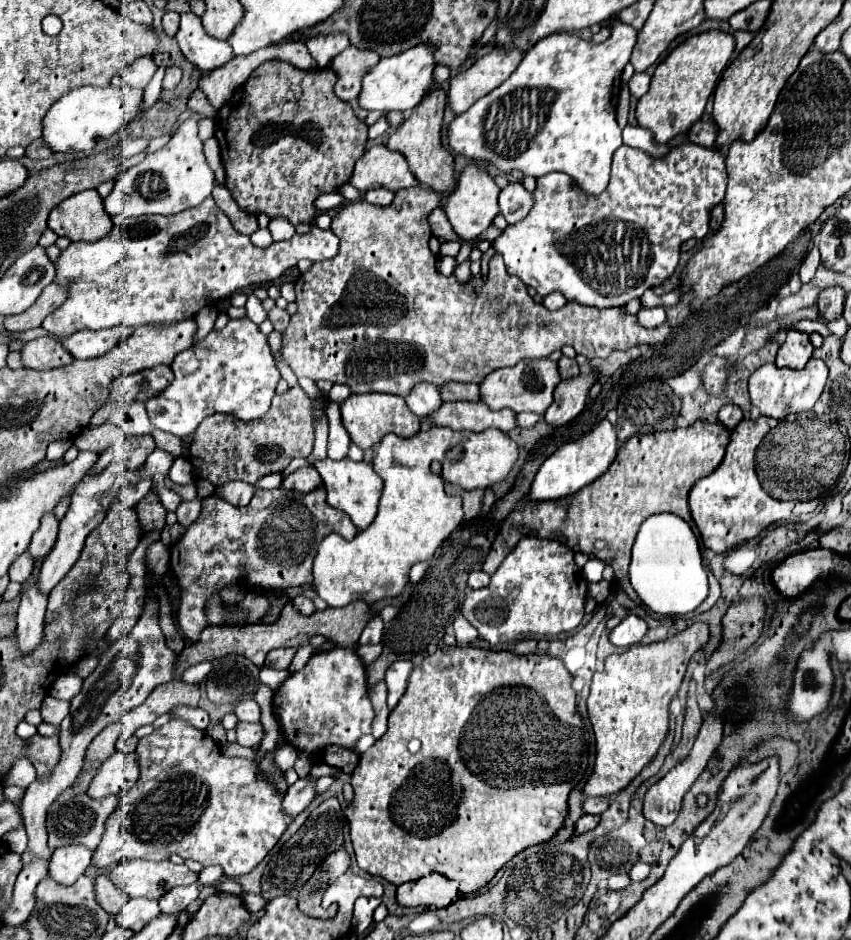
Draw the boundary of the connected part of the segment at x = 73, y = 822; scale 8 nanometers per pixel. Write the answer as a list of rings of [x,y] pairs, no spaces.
[[[68,788],[66,792],[62,792],[58,796],[56,804],[50,806],[50,814],[48,814],[48,846],[60,848],[60,846],[68,846],[68,844],[84,844],[94,852],[98,848],[100,840],[102,840],[104,822],[116,810],[118,804],[120,804],[118,796],[106,796],[102,800],[92,800],[88,794],[76,796],[72,792],[72,788]]]

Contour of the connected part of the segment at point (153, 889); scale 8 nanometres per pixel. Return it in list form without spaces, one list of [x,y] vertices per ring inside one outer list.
[[[126,860],[112,868],[110,880],[124,890],[128,898],[152,898],[160,900],[170,888],[188,886],[198,880],[198,874],[184,864],[176,866],[170,860]]]

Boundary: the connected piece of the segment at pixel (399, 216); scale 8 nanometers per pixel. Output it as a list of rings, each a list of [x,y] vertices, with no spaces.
[[[418,184],[418,188],[404,188],[404,190],[396,192],[394,202],[390,206],[374,206],[374,204],[358,200],[354,204],[344,204],[338,210],[338,214],[332,218],[332,232],[340,238],[340,252],[332,260],[314,262],[314,266],[310,268],[310,272],[306,272],[306,274],[302,274],[298,278],[298,282],[296,282],[296,304],[298,304],[298,312],[292,316],[288,328],[282,334],[282,356],[290,364],[290,368],[294,370],[296,376],[306,376],[306,378],[312,378],[314,382],[316,380],[330,380],[330,382],[346,384],[352,390],[352,394],[386,392],[386,394],[396,394],[396,396],[406,398],[408,392],[412,392],[412,388],[416,384],[422,384],[422,382],[434,384],[438,388],[444,386],[444,384],[448,384],[448,382],[462,382],[462,384],[464,382],[474,382],[474,384],[480,384],[480,380],[484,380],[484,376],[488,376],[490,372],[494,372],[498,368],[514,366],[520,360],[548,358],[552,352],[562,350],[564,346],[572,346],[578,354],[582,354],[586,358],[602,358],[602,360],[606,360],[614,350],[628,350],[628,348],[634,348],[634,346],[640,346],[640,344],[652,346],[652,344],[664,342],[670,336],[672,328],[670,328],[668,322],[662,324],[662,326],[656,326],[656,328],[642,328],[638,324],[638,318],[634,314],[628,314],[624,308],[604,308],[604,310],[598,310],[598,308],[576,304],[576,302],[566,302],[560,310],[550,312],[542,304],[534,302],[534,298],[528,294],[526,284],[520,278],[510,276],[506,272],[502,256],[496,256],[496,254],[490,260],[490,270],[488,270],[486,276],[480,272],[476,276],[470,276],[468,282],[454,280],[454,276],[442,276],[436,270],[436,260],[438,258],[436,258],[436,254],[428,246],[428,240],[432,236],[432,230],[430,230],[430,224],[428,224],[428,216],[430,216],[430,212],[434,208],[440,206],[440,198],[442,196],[438,192],[434,192],[430,186]]]

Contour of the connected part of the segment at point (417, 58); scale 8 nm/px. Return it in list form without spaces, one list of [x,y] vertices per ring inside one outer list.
[[[416,44],[404,52],[380,60],[362,80],[362,94],[358,96],[360,106],[366,110],[412,110],[424,100],[424,96],[434,86],[434,52],[437,47],[432,44]]]

